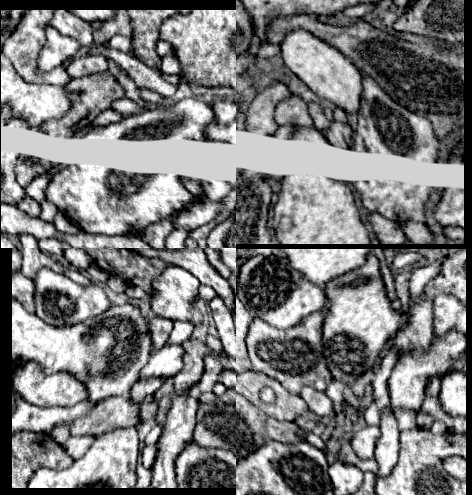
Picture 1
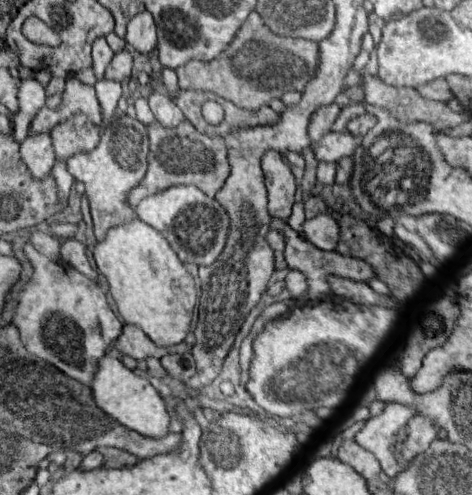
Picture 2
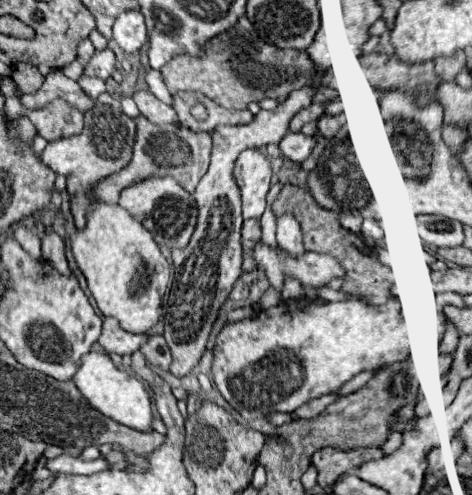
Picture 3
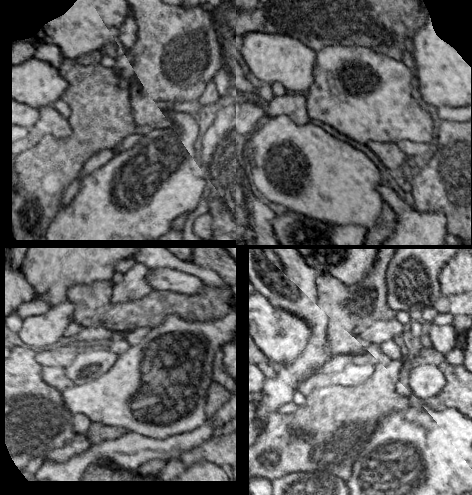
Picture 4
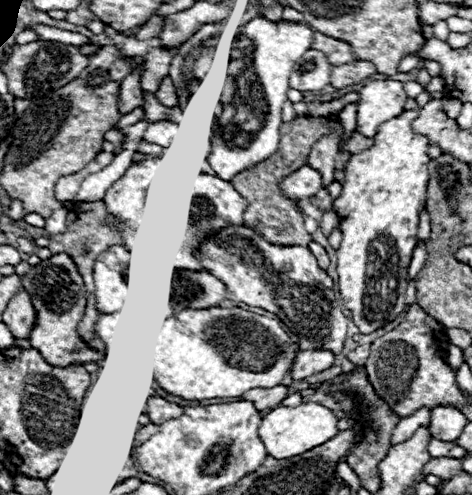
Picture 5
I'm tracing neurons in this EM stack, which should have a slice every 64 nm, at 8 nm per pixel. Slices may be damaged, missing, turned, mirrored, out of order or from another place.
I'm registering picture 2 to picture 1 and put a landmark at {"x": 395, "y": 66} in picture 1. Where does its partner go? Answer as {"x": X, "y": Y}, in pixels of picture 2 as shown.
{"x": 54, "y": 407}

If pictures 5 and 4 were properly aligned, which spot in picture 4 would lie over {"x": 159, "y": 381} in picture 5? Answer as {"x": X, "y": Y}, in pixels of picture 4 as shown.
{"x": 382, "y": 180}

